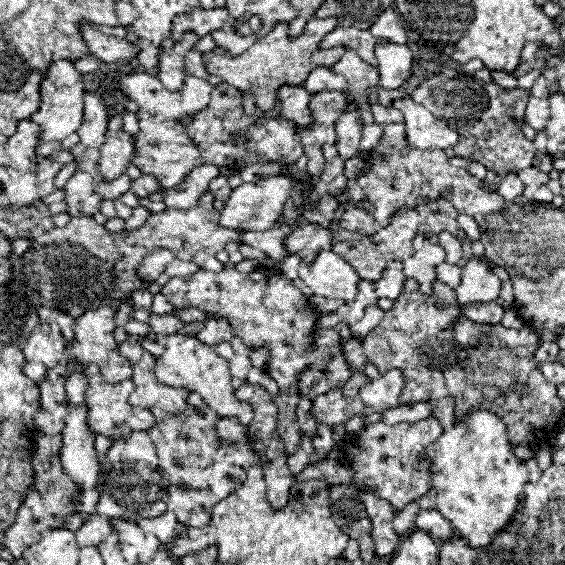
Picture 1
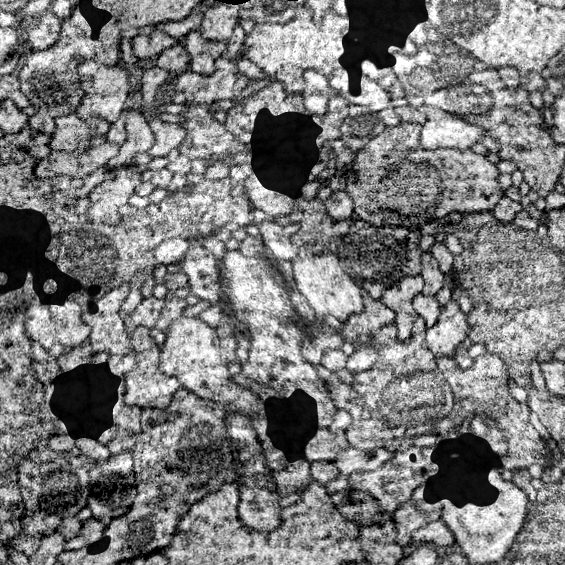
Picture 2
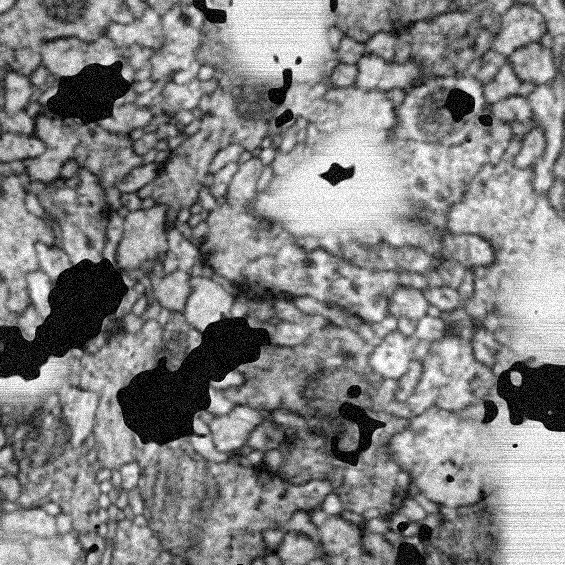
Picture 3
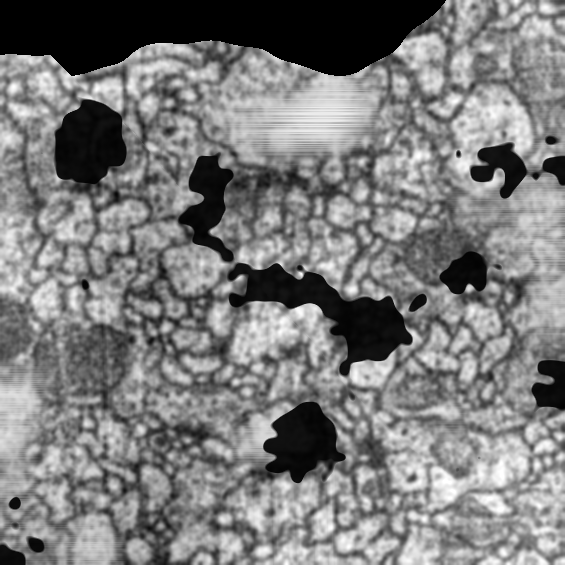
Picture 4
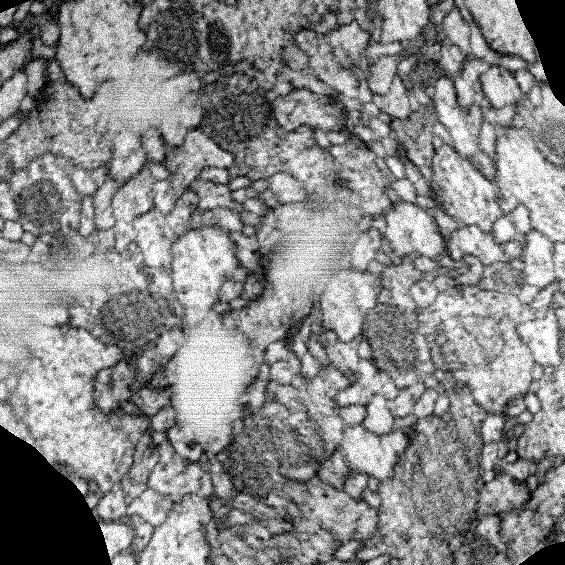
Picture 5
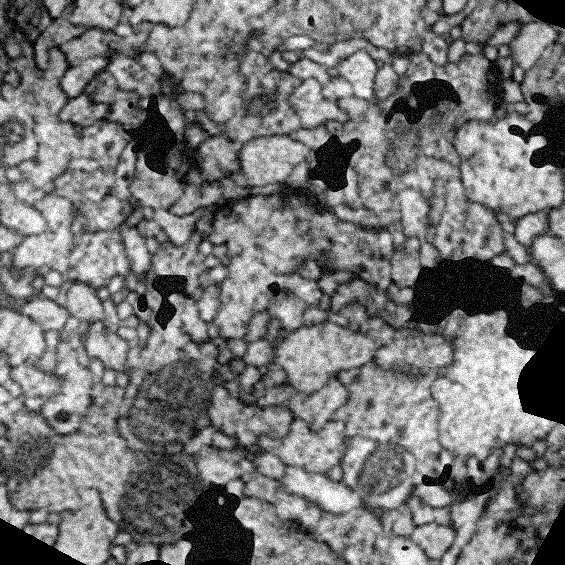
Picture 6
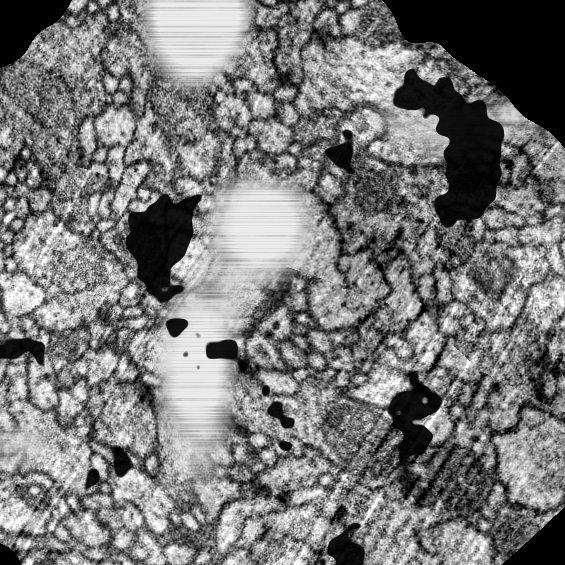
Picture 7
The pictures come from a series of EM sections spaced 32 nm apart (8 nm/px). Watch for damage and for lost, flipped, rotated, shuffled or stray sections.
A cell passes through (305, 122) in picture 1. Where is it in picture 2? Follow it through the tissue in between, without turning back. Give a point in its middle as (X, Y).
(317, 94)

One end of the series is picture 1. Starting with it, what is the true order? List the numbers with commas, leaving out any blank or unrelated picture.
1, 6, 3, 4, 7, 2, 5

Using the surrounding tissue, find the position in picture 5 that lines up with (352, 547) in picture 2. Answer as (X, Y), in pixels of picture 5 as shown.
(110, 476)

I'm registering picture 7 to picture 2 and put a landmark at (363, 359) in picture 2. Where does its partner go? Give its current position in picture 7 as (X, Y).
(184, 188)

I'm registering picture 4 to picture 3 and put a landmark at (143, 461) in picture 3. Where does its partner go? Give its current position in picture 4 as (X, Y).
(520, 417)

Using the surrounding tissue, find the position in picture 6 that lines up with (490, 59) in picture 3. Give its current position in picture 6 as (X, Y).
(397, 528)

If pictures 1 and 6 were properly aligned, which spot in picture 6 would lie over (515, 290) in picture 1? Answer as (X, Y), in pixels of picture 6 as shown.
(378, 43)

